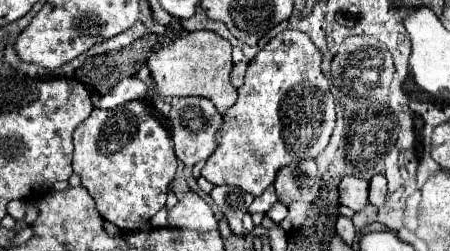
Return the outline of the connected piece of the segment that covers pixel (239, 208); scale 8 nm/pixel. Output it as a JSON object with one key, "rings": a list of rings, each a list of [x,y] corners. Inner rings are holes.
{"rings":[[[222,185],[222,187],[214,187],[210,191],[210,197],[214,199],[214,203],[218,205],[218,209],[224,213],[224,217],[230,223],[232,233],[236,235],[244,235],[244,227],[242,227],[242,217],[248,213],[250,203],[254,201],[254,197],[250,193],[246,193],[240,187],[234,185]]]}

